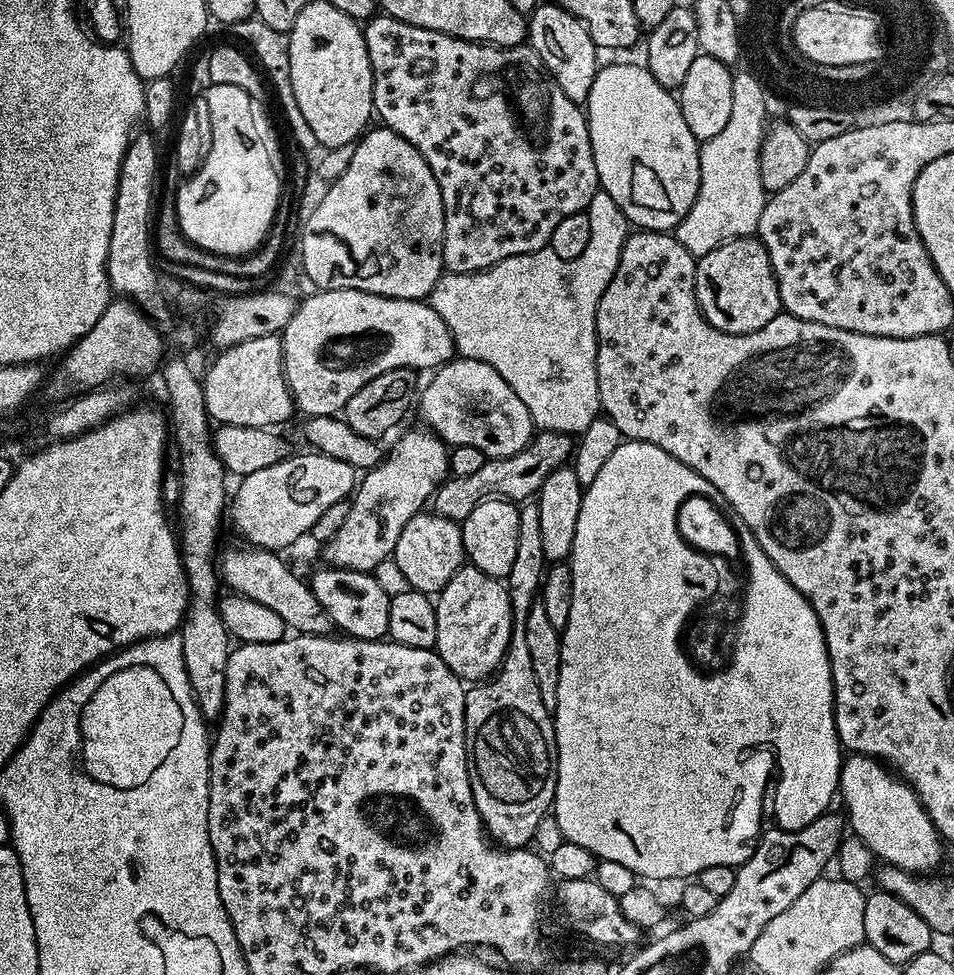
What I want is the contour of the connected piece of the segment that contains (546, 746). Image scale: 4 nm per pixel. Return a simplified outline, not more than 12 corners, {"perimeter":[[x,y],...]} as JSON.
{"perimeter":[[520,508],[512,637],[464,694],[485,833],[523,848],[556,798],[556,726],[526,646],[546,561]]}

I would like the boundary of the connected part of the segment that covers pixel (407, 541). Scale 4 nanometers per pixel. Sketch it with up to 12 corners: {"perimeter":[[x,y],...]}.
{"perimeter":[[410,518],[391,559],[410,589],[439,594],[466,564],[460,524]]}

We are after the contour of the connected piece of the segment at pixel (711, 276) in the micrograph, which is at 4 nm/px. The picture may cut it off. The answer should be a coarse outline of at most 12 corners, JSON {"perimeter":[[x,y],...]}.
{"perimeter":[[738,236],[696,261],[710,326],[762,330],[781,315],[763,242]]}

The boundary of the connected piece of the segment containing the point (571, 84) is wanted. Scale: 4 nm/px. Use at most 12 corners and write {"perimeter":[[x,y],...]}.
{"perimeter":[[555,2],[527,17],[527,43],[578,105],[598,63],[590,30]]}

